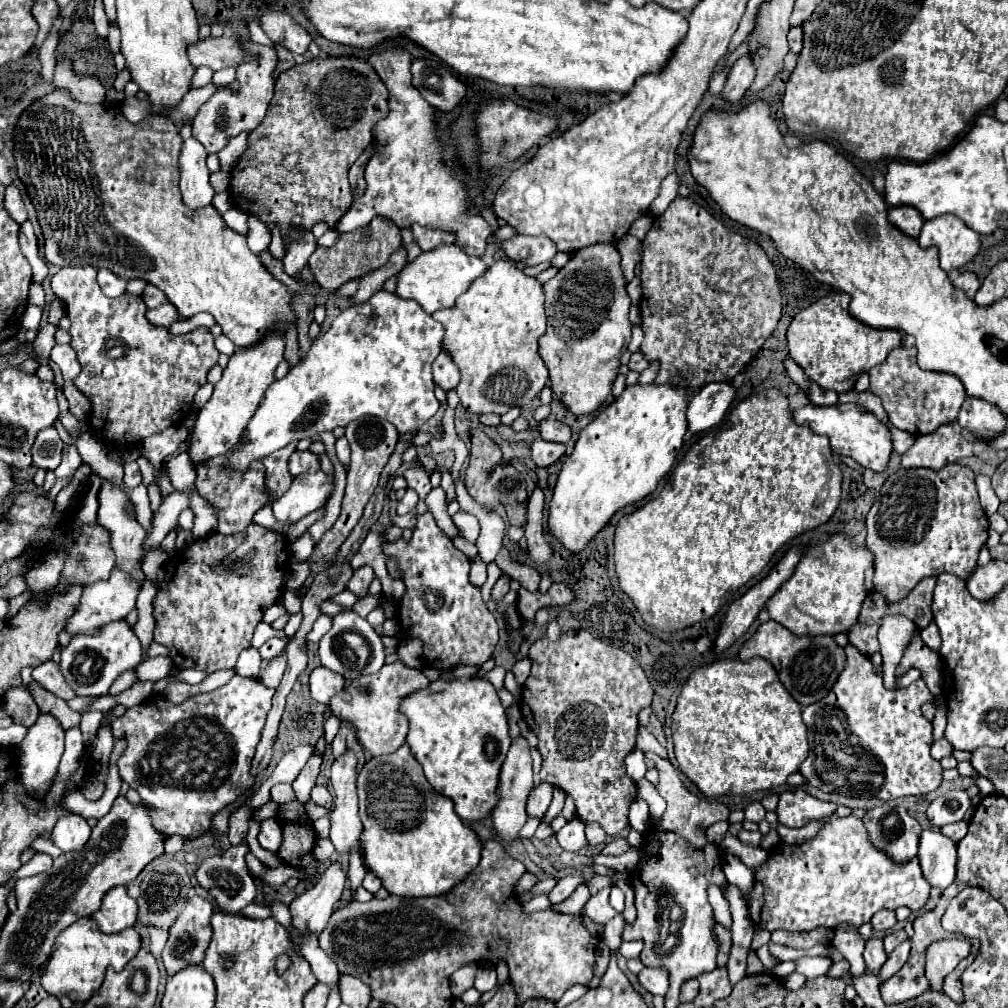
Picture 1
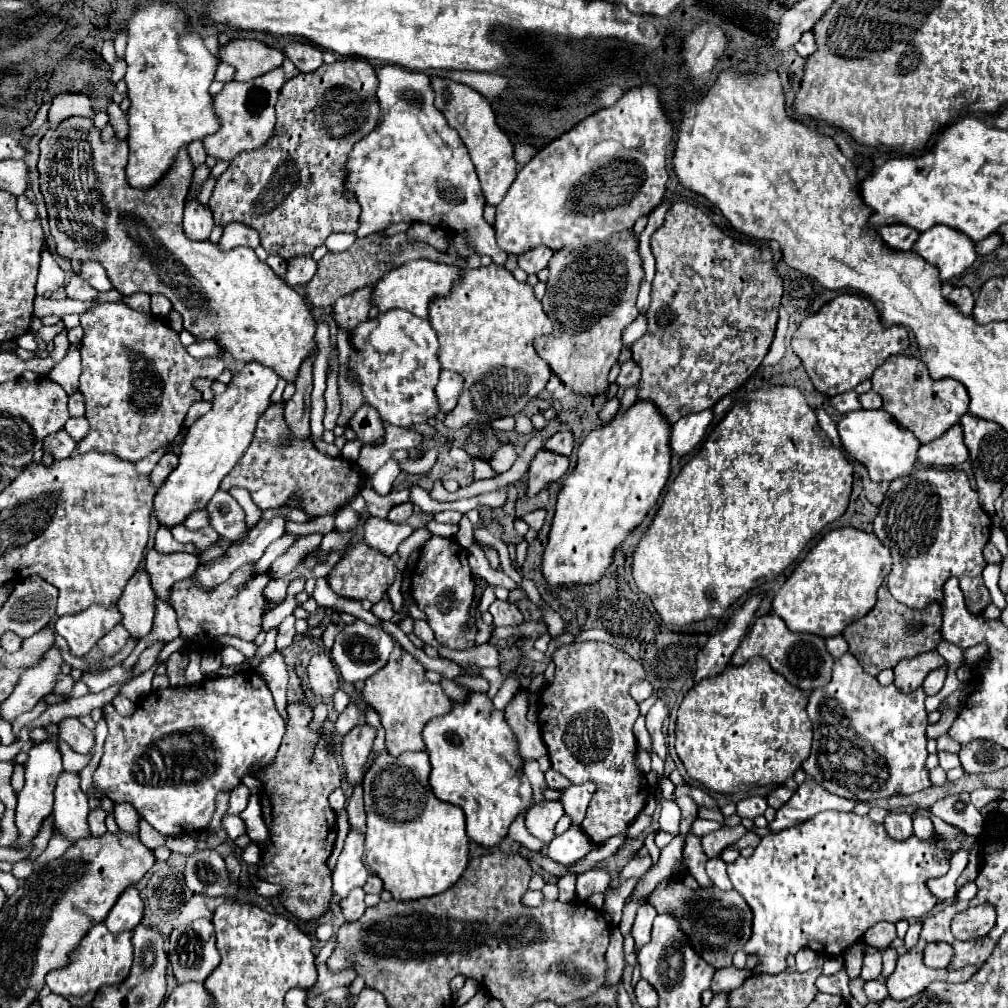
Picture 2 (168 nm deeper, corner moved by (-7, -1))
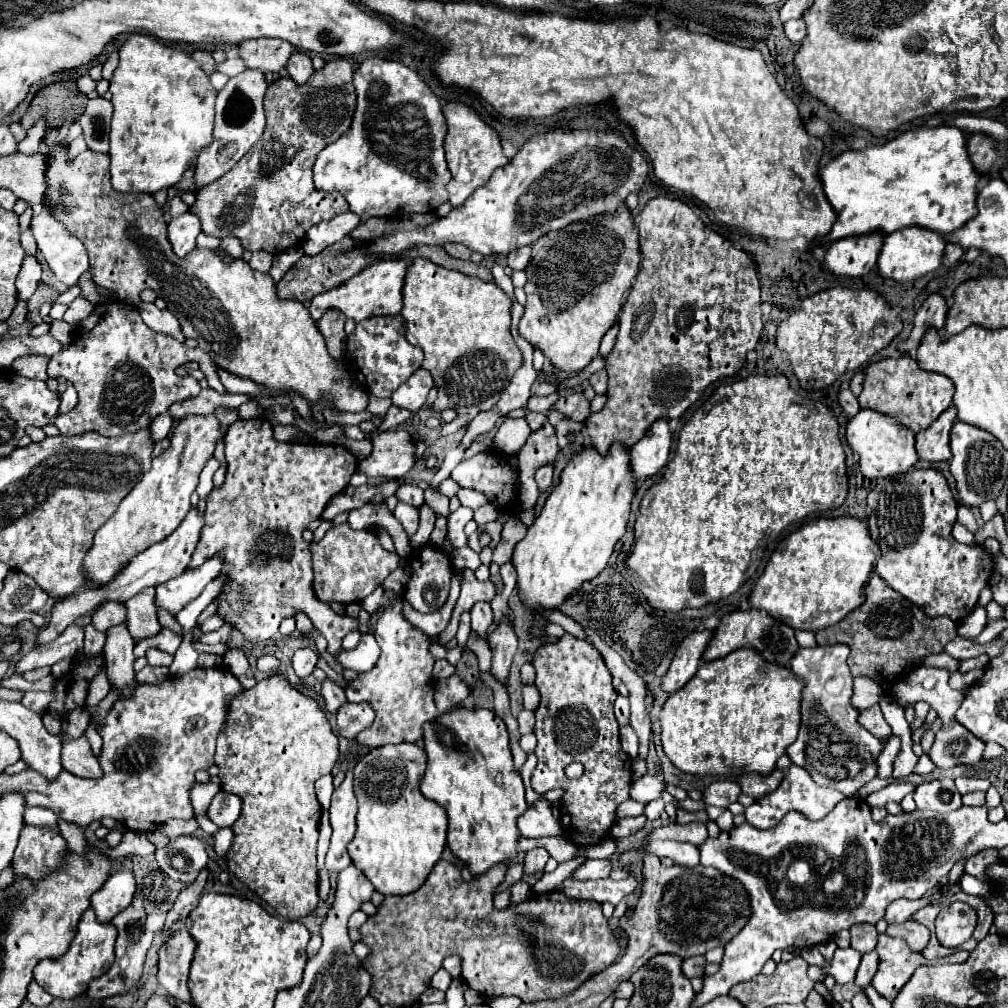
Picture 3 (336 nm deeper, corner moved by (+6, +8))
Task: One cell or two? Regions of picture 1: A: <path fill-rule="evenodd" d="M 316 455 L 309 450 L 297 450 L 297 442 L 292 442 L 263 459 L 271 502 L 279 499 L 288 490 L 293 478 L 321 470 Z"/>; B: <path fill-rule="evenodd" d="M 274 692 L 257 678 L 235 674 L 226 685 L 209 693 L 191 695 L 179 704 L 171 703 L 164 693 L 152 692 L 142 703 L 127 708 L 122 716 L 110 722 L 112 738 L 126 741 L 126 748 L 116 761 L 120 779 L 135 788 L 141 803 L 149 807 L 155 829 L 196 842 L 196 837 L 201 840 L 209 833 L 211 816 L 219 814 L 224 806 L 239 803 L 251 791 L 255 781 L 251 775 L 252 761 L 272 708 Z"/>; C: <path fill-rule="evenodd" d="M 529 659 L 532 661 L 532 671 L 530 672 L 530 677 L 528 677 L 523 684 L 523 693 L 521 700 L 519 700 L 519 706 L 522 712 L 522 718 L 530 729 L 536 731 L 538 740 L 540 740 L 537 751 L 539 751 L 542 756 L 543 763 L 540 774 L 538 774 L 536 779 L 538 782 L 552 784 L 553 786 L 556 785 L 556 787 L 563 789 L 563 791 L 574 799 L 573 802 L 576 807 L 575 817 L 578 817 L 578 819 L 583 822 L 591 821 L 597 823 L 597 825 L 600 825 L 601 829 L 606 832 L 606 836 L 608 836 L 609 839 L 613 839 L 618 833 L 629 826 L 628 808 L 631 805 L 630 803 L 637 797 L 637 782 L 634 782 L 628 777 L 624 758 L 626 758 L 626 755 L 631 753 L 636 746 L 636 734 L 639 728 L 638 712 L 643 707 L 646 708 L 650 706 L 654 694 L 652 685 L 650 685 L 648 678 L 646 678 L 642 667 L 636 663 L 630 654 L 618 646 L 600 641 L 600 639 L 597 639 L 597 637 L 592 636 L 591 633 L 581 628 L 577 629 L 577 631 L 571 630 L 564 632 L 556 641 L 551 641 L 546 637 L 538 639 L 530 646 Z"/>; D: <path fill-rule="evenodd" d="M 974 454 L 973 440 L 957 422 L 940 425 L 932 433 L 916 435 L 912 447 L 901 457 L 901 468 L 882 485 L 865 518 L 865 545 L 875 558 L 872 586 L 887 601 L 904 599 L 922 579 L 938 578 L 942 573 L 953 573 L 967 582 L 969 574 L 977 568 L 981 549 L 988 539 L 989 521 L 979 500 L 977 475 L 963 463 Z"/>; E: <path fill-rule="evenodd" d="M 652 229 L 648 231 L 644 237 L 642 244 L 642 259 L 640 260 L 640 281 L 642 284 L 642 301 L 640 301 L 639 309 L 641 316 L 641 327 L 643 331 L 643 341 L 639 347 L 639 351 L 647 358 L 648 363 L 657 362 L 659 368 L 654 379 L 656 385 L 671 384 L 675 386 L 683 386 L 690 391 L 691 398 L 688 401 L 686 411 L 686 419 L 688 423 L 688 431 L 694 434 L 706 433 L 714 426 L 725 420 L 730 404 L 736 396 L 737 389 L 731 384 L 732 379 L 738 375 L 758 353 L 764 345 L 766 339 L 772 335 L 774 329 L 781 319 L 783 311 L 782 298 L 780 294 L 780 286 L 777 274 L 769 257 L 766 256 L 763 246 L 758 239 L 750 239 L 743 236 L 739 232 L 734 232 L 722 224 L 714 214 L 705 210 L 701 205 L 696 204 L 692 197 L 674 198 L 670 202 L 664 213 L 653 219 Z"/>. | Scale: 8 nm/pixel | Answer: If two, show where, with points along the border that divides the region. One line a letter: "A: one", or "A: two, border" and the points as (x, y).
A: two, border (296, 450), (287, 458), (288, 472), (293, 477)
B: one
C: one
D: two, border (962, 462), (950, 462), (936, 469), (927, 467), (900, 468)
E: two, border (730, 382), (707, 382), (692, 393)

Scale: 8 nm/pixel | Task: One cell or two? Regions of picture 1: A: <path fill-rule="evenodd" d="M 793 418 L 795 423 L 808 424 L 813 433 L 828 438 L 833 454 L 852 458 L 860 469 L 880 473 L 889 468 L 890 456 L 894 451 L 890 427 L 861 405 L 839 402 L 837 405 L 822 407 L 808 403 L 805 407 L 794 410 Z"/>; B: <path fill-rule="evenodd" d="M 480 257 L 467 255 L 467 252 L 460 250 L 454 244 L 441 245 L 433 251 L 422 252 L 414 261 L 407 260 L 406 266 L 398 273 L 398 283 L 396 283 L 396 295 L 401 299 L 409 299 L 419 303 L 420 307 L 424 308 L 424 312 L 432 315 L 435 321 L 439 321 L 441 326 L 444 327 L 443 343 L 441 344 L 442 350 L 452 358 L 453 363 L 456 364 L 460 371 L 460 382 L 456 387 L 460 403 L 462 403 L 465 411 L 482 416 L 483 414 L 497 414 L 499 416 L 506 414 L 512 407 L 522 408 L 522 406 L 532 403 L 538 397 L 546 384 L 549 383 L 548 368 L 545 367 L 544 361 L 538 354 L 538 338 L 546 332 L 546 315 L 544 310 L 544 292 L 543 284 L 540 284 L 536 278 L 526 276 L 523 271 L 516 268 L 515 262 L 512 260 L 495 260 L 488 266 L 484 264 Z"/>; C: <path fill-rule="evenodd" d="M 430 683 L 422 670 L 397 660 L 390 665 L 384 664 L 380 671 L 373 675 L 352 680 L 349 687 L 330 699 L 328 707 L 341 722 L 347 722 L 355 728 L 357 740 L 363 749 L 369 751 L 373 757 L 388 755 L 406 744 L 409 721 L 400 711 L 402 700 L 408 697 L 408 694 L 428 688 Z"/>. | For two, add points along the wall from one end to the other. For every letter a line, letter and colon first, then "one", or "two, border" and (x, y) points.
A: one
B: two, border (487, 266), (485, 271), (467, 287), (451, 306), (439, 308), (430, 313)
C: one

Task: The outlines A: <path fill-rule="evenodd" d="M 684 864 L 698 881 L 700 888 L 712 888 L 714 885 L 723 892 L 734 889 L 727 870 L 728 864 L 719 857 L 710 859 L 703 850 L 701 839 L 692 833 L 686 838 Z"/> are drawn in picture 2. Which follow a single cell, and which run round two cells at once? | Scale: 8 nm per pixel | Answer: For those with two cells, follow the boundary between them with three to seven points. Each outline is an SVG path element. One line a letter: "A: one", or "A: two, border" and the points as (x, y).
A: two, border (709, 858), (706, 861), (705, 870), (709, 879), (714, 884)

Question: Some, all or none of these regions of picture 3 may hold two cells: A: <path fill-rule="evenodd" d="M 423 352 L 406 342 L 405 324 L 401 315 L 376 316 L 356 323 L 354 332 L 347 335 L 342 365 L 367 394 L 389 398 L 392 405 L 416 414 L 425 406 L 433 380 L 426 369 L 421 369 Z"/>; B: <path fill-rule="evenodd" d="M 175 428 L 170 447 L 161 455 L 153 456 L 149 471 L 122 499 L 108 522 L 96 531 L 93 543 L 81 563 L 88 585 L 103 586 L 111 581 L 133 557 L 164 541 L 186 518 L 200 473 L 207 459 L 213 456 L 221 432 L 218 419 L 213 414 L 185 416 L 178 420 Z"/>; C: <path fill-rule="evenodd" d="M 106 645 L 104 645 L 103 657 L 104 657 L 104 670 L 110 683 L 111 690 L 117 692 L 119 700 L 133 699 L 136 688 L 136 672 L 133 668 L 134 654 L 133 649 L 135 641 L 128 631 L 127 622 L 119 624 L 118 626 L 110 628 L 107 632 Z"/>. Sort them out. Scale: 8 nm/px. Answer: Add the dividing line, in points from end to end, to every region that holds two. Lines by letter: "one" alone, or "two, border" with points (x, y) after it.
A: two, border (420, 368), (400, 384), (389, 397)
B: one
C: one

